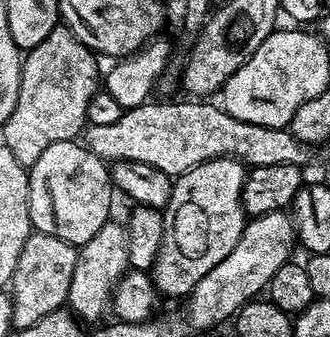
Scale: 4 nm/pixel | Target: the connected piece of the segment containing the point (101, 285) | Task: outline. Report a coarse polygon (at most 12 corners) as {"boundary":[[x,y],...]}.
{"boundary":[[124,225],[79,247],[67,303],[78,319],[110,309],[130,269]]}

